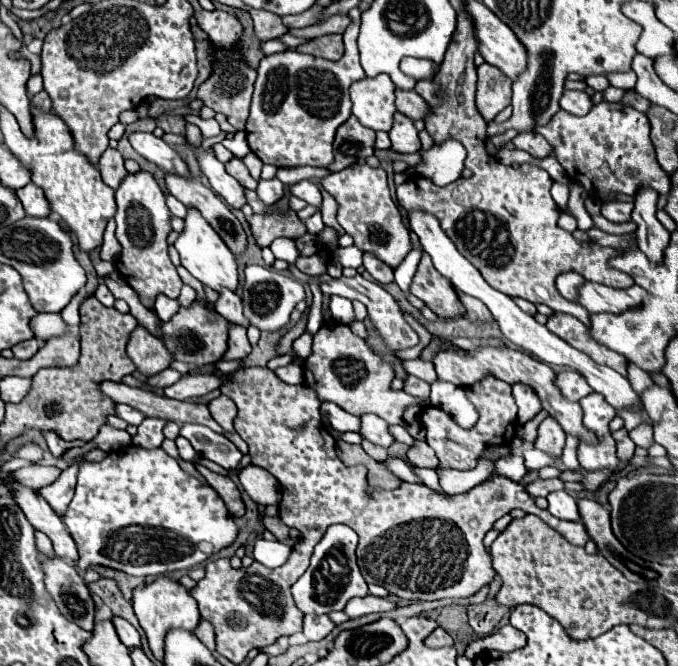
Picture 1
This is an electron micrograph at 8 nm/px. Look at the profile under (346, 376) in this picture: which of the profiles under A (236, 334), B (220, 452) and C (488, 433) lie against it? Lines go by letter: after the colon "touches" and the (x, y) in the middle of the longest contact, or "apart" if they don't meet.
A: apart
B: apart
C: touches (424, 430)

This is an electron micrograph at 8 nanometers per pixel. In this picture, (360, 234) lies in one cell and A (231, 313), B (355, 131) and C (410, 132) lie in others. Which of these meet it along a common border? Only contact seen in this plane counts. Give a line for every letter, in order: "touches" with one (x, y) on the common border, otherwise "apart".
A: apart
B: touches (347, 166)
C: apart

